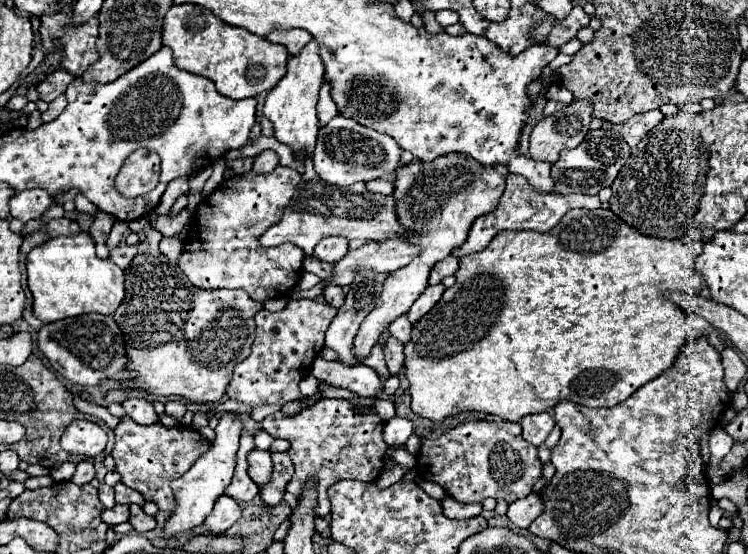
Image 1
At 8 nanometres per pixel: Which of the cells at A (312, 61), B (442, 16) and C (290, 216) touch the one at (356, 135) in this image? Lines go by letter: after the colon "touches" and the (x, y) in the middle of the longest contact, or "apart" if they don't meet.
A: touches (315, 143)
B: apart
C: touches (332, 183)

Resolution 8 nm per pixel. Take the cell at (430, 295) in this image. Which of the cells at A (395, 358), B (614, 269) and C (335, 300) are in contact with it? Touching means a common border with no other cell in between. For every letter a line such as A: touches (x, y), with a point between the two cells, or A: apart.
A: apart
B: touches (430, 308)
C: apart

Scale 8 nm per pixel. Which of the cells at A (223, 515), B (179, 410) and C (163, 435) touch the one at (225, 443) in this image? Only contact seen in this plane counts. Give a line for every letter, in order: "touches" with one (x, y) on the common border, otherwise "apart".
A: touches (211, 509)
B: apart
C: touches (188, 469)

